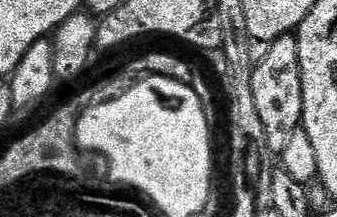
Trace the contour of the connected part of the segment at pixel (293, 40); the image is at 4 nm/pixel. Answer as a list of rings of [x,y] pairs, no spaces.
[[[291,34],[276,38],[265,49],[266,52],[257,61],[252,74],[252,98],[256,102],[256,111],[260,114],[260,123],[264,126],[264,134],[268,134],[268,150],[271,154],[281,154],[291,140],[292,134],[296,134],[302,126],[302,111],[304,110],[304,90],[300,78],[300,46],[297,35]]]

